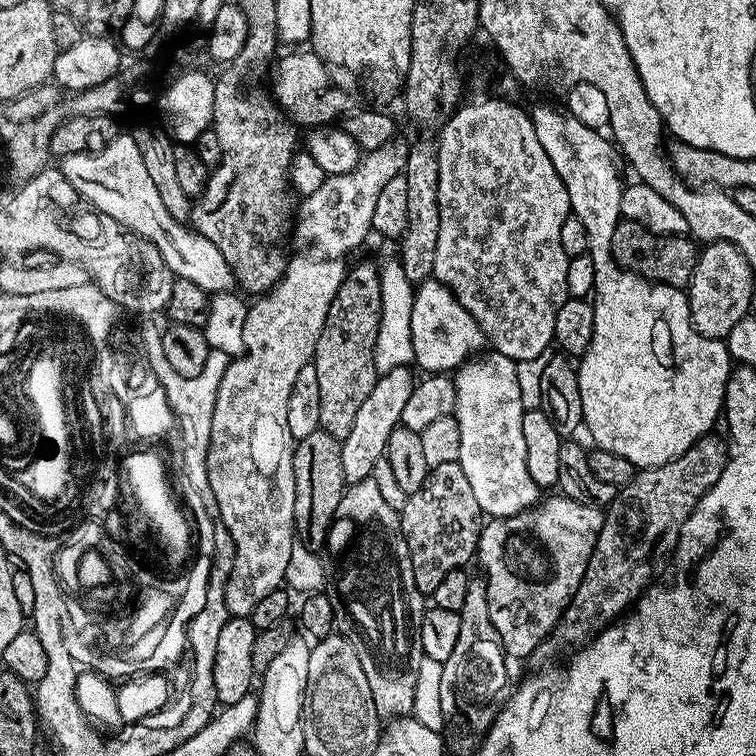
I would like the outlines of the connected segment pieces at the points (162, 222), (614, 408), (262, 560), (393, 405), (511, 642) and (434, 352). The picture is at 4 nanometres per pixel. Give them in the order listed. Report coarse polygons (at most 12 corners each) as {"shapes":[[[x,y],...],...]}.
{"shapes":[[[130,134],[65,156],[65,180],[152,243],[177,280],[233,291],[210,238],[174,219]],[[548,104],[538,142],[586,226],[591,443],[637,469],[721,419],[734,367],[681,289],[613,258],[613,141]],[[296,256],[222,375],[208,492],[236,557],[229,616],[285,583],[290,386],[340,258]],[[411,367],[377,375],[340,441],[345,485],[369,479],[414,387]],[[563,494],[481,527],[490,622],[531,657],[604,512]],[[449,288],[415,289],[412,359],[452,374],[485,347],[484,332]]]}

